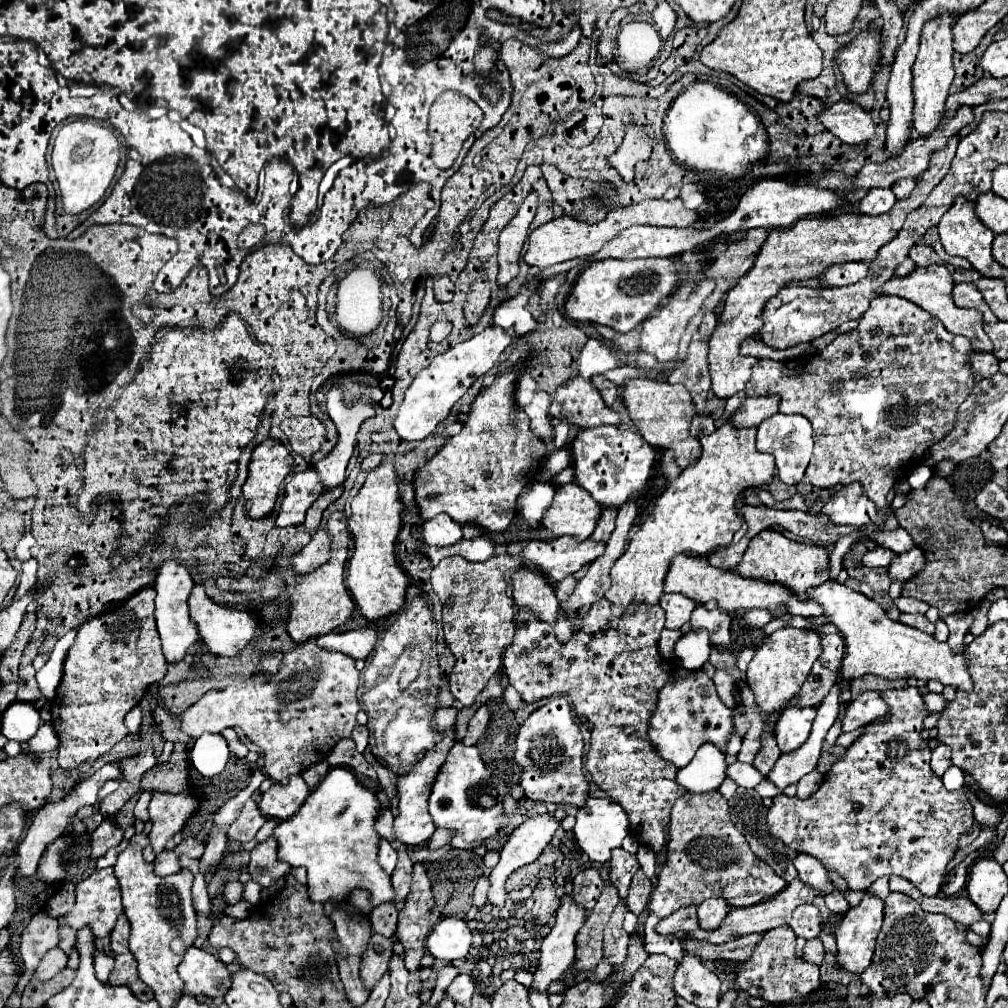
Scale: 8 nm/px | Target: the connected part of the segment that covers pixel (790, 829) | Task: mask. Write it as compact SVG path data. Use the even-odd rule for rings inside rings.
M902 688L902 690L884 690L882 692L882 698L886 700L886 704L889 709L886 716L882 718L888 718L888 720L876 720L872 722L870 726L866 726L866 730L852 742L852 746L848 748L846 752L846 758L842 758L842 762L836 762L832 766L832 770L826 774L824 782L820 784L820 788L806 800L800 800L800 798L788 798L784 794L776 796L774 798L774 806L768 810L768 826L770 826L770 832L780 838L786 846L790 846L792 850L796 852L804 852L804 854L810 854L814 858L818 858L828 870L836 870L842 874L842 878L846 880L849 889L854 891L865 891L866 888L876 881L876 878L880 876L892 876L892 874L902 874L906 880L910 880L924 896L938 896L942 884L944 884L944 878L948 874L948 862L954 858L956 850L958 850L958 838L962 834L966 834L966 830L970 830L970 826L974 824L974 816L972 816L972 802L970 802L970 794L968 794L968 788L962 786L960 790L946 790L944 784L942 784L942 778L938 778L932 768L930 768L930 746L928 746L928 740L922 738L922 730L924 730L924 718L928 716L928 712L924 710L924 702L922 702L922 696L918 692L918 688Z

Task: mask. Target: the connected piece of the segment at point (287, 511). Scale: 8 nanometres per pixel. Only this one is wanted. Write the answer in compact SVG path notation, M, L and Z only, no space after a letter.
M312 466L294 474L286 484L286 494L276 518L276 526L300 526L304 522L306 510L322 492L322 482L318 482L318 472Z

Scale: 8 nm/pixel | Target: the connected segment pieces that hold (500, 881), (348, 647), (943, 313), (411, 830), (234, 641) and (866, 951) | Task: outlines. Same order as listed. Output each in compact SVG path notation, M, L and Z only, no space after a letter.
M542 814L542 816L530 816L524 824L520 824L520 826L512 832L510 840L506 842L506 846L504 846L502 852L500 852L500 862L498 862L496 868L492 868L492 872L490 872L488 902L490 902L492 906L496 906L496 908L502 908L502 906L504 906L506 896L508 896L504 884L506 884L508 876L510 876L514 870L518 870L518 868L522 868L522 866L534 862L534 860L542 854L542 850L550 844L550 840L552 840L554 832L558 830L558 826L560 826L560 822L558 822L556 818L550 818L548 814Z
M368 624L364 628L348 630L342 634L330 632L326 636L318 636L316 644L326 648L326 650L338 650L342 654L352 656L354 660L366 660L378 640L378 624Z
M928 266L928 268L916 268L912 274L908 276L894 276L890 278L890 282L886 282L886 286L882 286L882 290L878 290L880 294L892 294L892 296L900 296L900 298L906 298L914 304L918 304L922 310L930 312L932 316L940 318L944 328L952 334L960 334L960 336L966 336L970 338L972 342L972 348L974 350L986 350L990 352L992 350L992 342L990 338L986 336L986 332L982 330L982 314L978 310L964 310L964 308L958 308L952 300L952 288L954 288L954 280L952 280L952 274L948 272L946 266Z
M438 708L436 710L436 724L438 724L438 730L444 732L444 738L440 744L436 744L432 750L428 750L424 754L424 758L414 766L414 770L402 778L398 778L398 818L394 818L394 832L396 832L396 838L400 842L404 842L406 846L422 846L426 844L426 840L434 834L434 824L432 824L432 818L428 814L428 796L430 796L430 786L442 766L442 762L446 760L446 754L450 752L450 748L456 744L456 738L454 738L454 722L456 722L456 714L458 710L456 708Z
M196 584L190 592L190 618L196 624L200 638L204 640L204 644L208 646L208 650L216 656L236 656L254 636L254 630L258 626L258 622L254 620L254 616L246 610L238 610L238 608L230 608L230 606L218 606L214 604L206 592L204 586Z
M866 892L866 898L858 906L850 908L850 912L844 914L844 920L840 922L840 926L834 932L836 934L836 966L838 968L852 972L852 974L862 974L870 966L876 936L882 928L882 916L884 916L882 900L868 892Z

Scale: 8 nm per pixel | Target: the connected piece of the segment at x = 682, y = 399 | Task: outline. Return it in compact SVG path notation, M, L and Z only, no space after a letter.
M630 378L622 386L622 402L636 426L636 430L652 444L664 450L674 450L676 464L686 468L700 458L700 442L690 434L690 420L694 418L694 402L682 384L668 384L652 378Z

